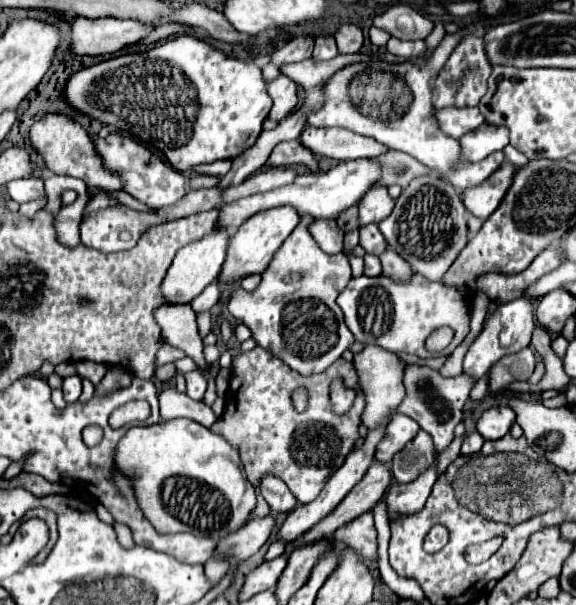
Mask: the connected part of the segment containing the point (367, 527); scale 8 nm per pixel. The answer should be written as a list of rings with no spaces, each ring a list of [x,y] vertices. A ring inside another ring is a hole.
[[[371,511],[363,513],[363,517],[357,517],[349,525],[339,527],[333,537],[337,543],[345,543],[345,545],[353,547],[367,561],[379,559],[379,555],[377,555],[377,531],[373,525]]]

